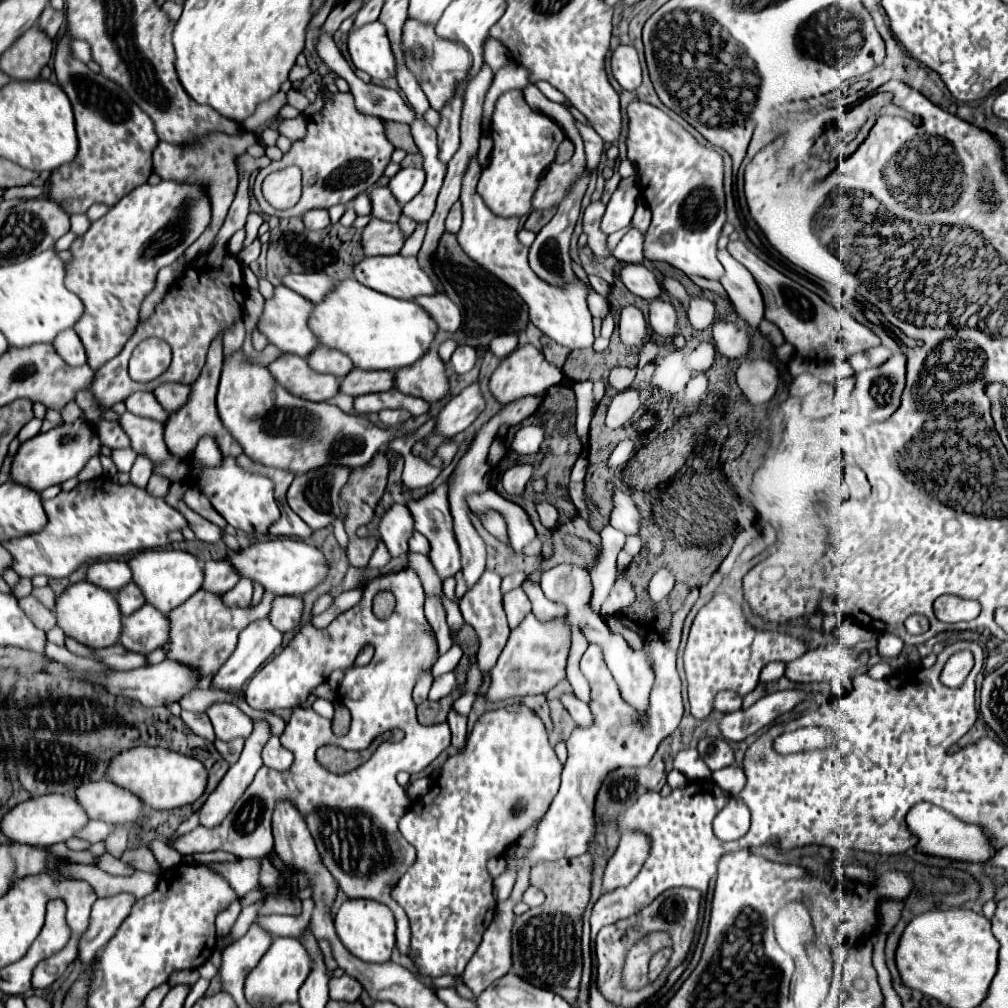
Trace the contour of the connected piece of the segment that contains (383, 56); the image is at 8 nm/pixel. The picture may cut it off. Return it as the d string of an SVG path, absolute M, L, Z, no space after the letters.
M378 21L350 31L348 49L356 69L366 71L376 81L396 77L396 57L386 35L386 27Z

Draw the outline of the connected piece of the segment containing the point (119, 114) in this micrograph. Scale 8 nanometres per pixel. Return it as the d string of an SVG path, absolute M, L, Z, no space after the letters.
M64 33L56 47L54 71L58 85L72 101L80 149L74 161L54 169L50 197L72 215L86 213L94 203L106 203L112 207L132 189L146 183L152 173L152 151L160 139L152 119L128 99L128 93L118 83L110 83L110 79L90 71L86 63L76 59L70 43L70 33Z

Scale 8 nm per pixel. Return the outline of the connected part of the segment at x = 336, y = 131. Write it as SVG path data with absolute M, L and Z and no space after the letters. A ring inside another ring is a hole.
M338 91L334 93L334 103L326 101L324 111L308 119L306 137L296 141L280 161L272 161L268 167L260 169L254 183L254 197L258 199L262 213L274 217L300 217L310 209L330 209L332 205L348 203L356 195L370 189L382 177L386 165L390 163L392 151L394 147L392 143L388 143L384 121L358 113L352 93ZM288 165L298 165L302 169L304 193L296 207L278 211L272 209L272 205L268 205L268 201L262 197L262 181L270 171L278 171Z

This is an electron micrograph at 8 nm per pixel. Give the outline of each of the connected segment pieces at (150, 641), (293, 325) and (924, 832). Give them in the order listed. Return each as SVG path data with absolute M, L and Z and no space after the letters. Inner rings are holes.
M144 605L140 611L122 619L122 635L120 643L128 651L136 651L142 655L152 653L154 649L166 647L170 639L170 623L168 615L156 611L152 605Z
M278 285L274 289L274 297L268 299L266 305L264 305L264 313L258 321L258 329L268 337L268 341L272 345L280 347L284 353L294 353L294 355L300 355L300 357L308 357L320 345L320 339L316 339L316 335L308 327L312 307L316 307L312 301L304 299L302 295L296 295L296 291L292 291L290 287Z
M920 803L920 805L912 807L906 821L908 821L910 831L918 835L918 839L920 839L918 849L922 853L950 857L950 859L962 859L962 861L974 861L974 863L988 861L996 855L996 847L992 847L992 843L988 843L988 835L984 835L984 827L968 825L940 807Z

